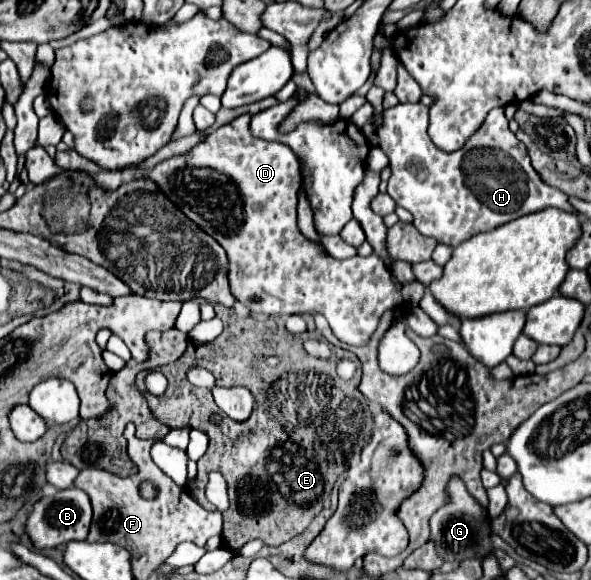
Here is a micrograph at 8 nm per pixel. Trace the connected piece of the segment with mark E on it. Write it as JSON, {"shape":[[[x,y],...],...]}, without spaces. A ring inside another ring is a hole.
{"shape":[[[216,305],[216,315],[224,321],[224,331],[220,337],[216,337],[212,343],[206,345],[196,345],[194,341],[190,341],[186,353],[176,363],[156,369],[164,373],[168,379],[168,389],[164,391],[162,397],[154,397],[144,387],[144,373],[136,377],[136,385],[138,389],[142,389],[158,421],[166,423],[168,427],[192,427],[208,433],[210,447],[206,455],[198,461],[198,477],[190,485],[190,491],[204,491],[210,471],[220,471],[226,477],[228,493],[230,493],[230,509],[222,513],[224,545],[232,551],[240,551],[248,541],[260,539],[266,547],[276,547],[300,535],[308,527],[308,523],[322,511],[324,501],[330,497],[330,491],[338,479],[338,473],[346,469],[348,459],[352,455],[358,455],[370,439],[372,415],[366,397],[358,391],[358,383],[362,375],[360,363],[358,359],[352,359],[356,363],[356,371],[350,379],[342,379],[336,367],[342,357],[350,359],[350,353],[344,355],[346,351],[334,347],[328,359],[314,357],[304,349],[306,339],[302,335],[290,335],[282,319],[238,317],[234,309],[228,309],[224,305]],[[266,355],[276,355],[280,359],[278,367],[268,367],[264,363]],[[202,359],[208,359],[208,371],[216,375],[218,387],[246,387],[254,395],[256,399],[254,411],[246,421],[238,423],[230,419],[222,409],[216,407],[210,389],[198,389],[192,383],[188,383],[186,379],[188,367],[192,367],[194,363],[204,365]]]}

